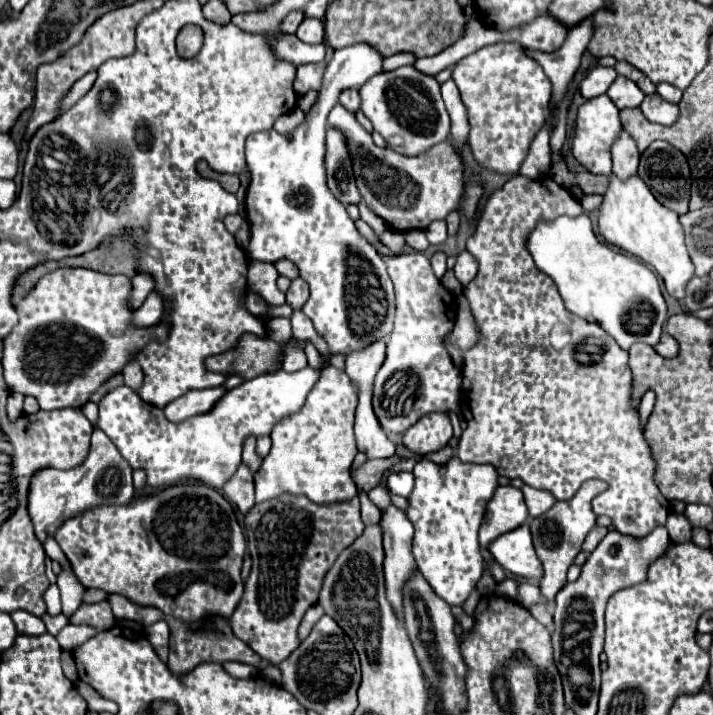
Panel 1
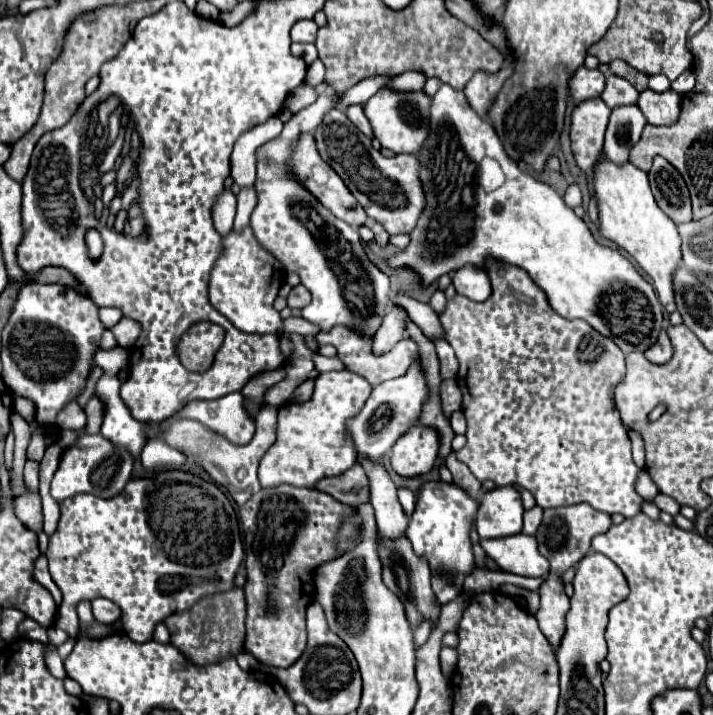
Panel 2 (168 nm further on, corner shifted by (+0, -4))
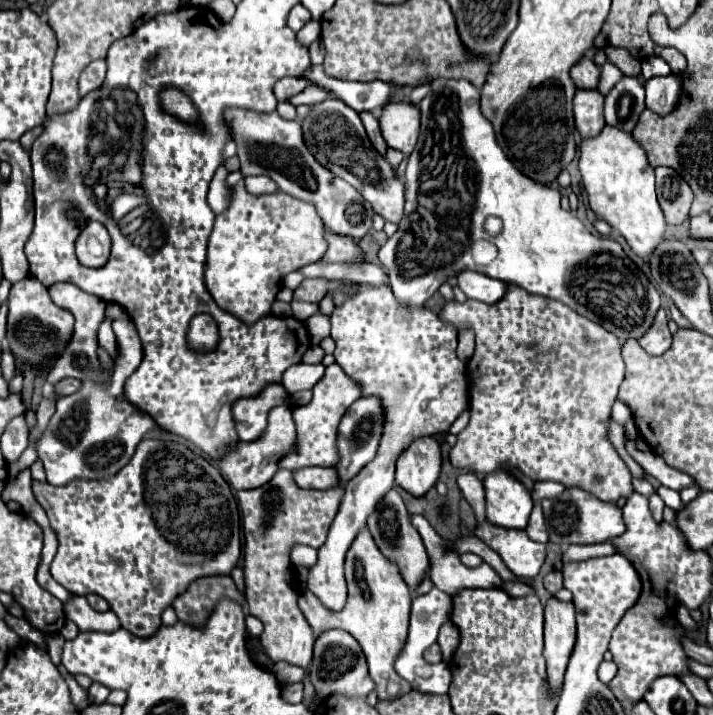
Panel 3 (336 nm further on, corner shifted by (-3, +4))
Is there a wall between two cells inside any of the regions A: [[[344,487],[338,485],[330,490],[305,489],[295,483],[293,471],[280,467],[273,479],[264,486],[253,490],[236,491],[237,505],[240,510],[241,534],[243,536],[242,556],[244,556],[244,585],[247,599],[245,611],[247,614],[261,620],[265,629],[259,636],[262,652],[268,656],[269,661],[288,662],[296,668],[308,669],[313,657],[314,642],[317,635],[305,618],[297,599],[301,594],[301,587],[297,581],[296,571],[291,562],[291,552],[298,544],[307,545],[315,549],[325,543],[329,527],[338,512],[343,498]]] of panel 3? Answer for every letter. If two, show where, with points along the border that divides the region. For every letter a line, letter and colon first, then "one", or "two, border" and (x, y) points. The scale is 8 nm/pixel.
A: one

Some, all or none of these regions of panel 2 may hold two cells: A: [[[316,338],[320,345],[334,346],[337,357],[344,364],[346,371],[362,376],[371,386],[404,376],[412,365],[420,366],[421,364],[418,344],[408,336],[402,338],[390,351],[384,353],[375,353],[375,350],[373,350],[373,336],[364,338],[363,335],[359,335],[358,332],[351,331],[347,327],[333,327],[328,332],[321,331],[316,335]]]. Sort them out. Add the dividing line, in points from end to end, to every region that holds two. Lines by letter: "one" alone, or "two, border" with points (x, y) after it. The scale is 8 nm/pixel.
A: one

